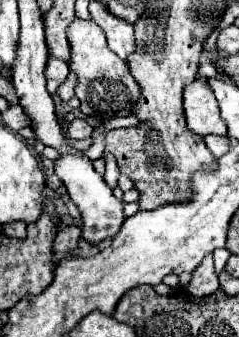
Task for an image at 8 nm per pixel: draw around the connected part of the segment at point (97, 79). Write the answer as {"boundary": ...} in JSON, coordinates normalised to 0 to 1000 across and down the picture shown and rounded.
{"boundary":[[[314,53],[280,83],[280,107],[305,154],[289,202],[331,231],[331,249],[314,261],[314,285],[339,297],[331,326],[356,344],[397,344],[397,350],[414,344],[423,356],[540,344],[590,285],[590,261],[556,231],[556,220],[540,214],[540,196],[481,154],[456,148],[423,83],[406,83],[397,65]]]}

